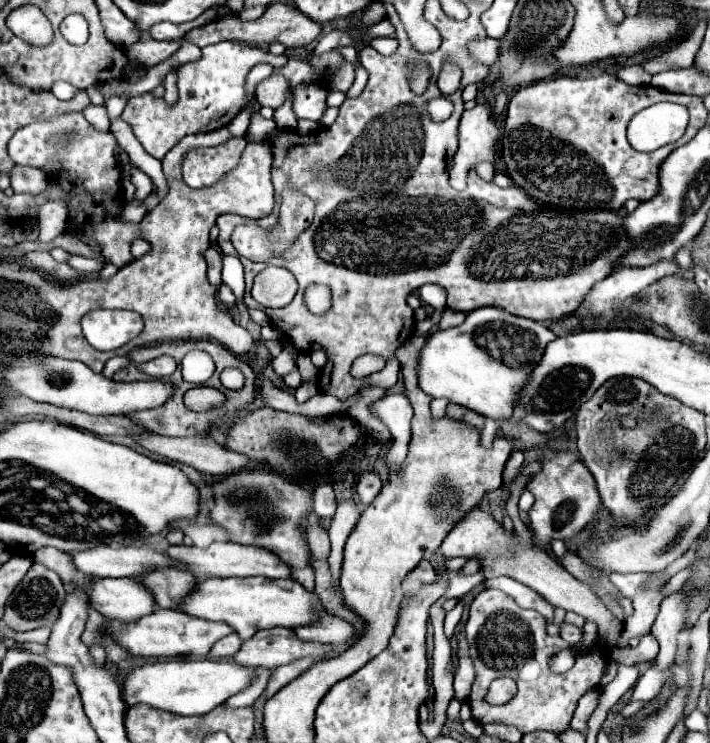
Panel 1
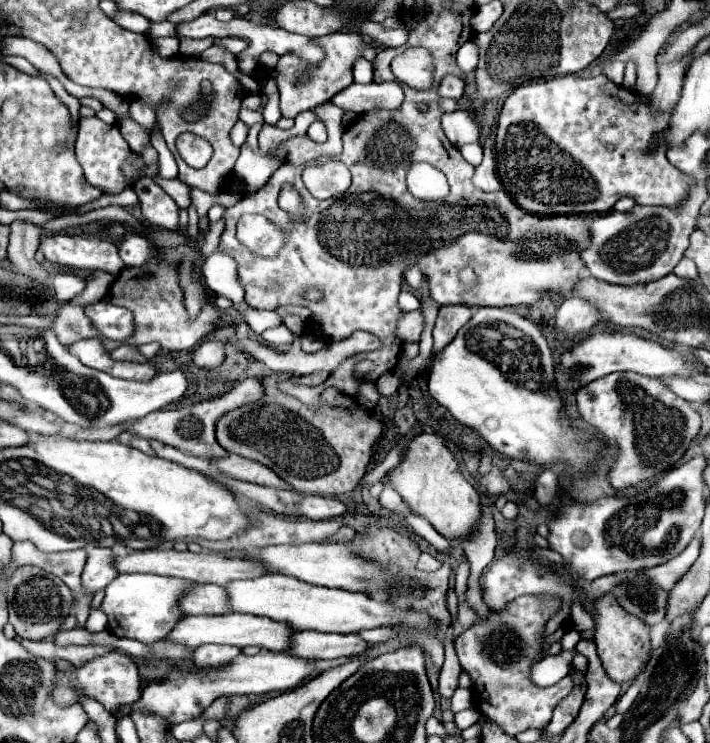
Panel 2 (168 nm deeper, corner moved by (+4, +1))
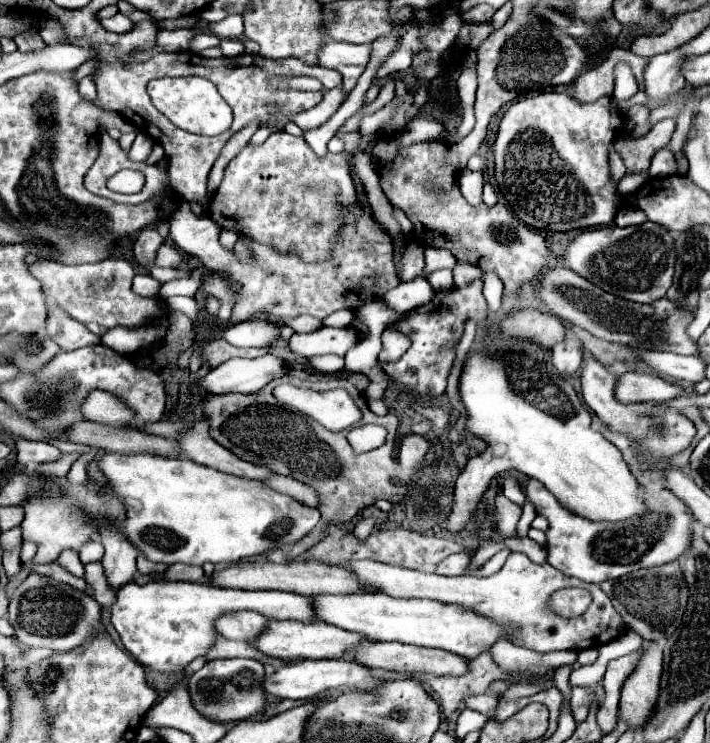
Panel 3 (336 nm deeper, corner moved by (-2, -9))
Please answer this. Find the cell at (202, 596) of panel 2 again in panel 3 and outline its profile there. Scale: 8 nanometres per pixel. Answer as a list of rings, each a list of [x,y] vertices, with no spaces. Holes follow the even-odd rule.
[[[239,611],[233,615],[223,615],[223,619],[217,619],[217,631],[233,641],[253,641],[257,639],[265,627],[267,627],[269,619],[255,613],[255,611]]]

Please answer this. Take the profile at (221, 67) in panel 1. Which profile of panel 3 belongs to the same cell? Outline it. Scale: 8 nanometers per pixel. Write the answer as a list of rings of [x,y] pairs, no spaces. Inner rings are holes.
[[[145,133],[143,135],[137,135],[133,145],[131,145],[131,151],[129,151],[129,159],[131,161],[147,161],[147,157],[151,155],[151,149],[153,149],[153,139],[147,137]]]

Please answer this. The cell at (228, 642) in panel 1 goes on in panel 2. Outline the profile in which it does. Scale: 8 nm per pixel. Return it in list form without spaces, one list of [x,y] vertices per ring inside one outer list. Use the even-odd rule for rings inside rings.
[[[203,645],[193,653],[193,661],[197,667],[215,667],[231,661],[241,653],[239,647],[233,645]]]

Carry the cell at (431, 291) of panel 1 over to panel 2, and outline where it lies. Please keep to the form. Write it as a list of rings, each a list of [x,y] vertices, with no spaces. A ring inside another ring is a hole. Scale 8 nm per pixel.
[[[411,267],[411,269],[405,271],[405,281],[407,281],[407,285],[409,285],[413,291],[417,291],[417,289],[423,285],[423,275],[421,275],[421,271],[419,271],[417,267]]]

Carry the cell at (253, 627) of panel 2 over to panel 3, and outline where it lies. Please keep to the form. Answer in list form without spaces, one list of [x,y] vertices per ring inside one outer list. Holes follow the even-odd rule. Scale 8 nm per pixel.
[[[271,619],[269,627],[265,629],[265,635],[261,635],[261,639],[257,639],[249,645],[257,647],[259,651],[263,651],[271,657],[281,657],[285,661],[297,661],[297,659],[341,659],[345,655],[345,651],[351,651],[353,647],[357,647],[365,641],[367,641],[365,635],[339,629],[339,627],[323,623],[323,621],[305,623],[305,621],[275,621],[275,619]]]

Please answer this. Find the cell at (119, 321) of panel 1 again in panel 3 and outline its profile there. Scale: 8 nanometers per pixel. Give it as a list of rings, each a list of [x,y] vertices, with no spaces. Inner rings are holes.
[[[37,259],[29,265],[29,273],[41,281],[47,297],[55,299],[55,303],[75,321],[79,323],[97,323],[103,329],[121,327],[139,327],[149,323],[159,311],[161,301],[147,299],[131,291],[131,283],[135,277],[135,269],[125,259],[105,259],[89,265],[61,265],[51,259]]]

